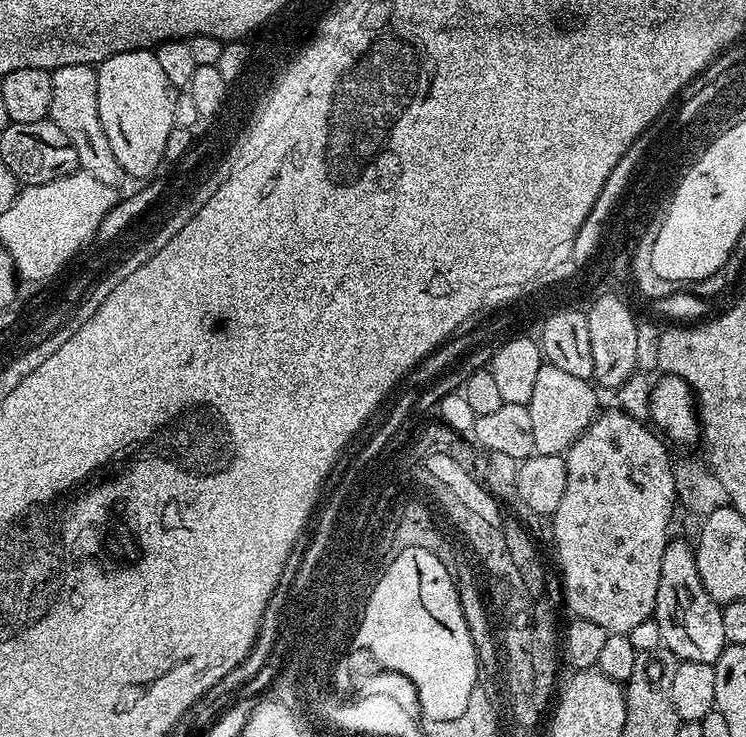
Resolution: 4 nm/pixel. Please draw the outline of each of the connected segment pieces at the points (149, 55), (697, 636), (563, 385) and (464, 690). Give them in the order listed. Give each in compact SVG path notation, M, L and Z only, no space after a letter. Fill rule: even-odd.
M155 51L123 52L106 58L96 68L98 78L98 118L102 118L102 130L110 138L114 158L118 158L122 170L129 177L148 176L164 160L166 138L174 126L174 89L166 74L160 69Z
M669 539L662 554L662 574L658 574L658 598L654 613L654 625L660 635L659 643L668 648L677 661L706 662L715 665L724 652L728 639L722 627L722 608L715 604L698 578L696 550L684 540Z
M541 363L534 381L534 394L530 394L528 403L534 446L539 455L558 456L567 453L569 446L592 425L598 415L595 391L597 389L592 380L583 380L558 366Z
M410 548L402 550L400 554L392 562L390 566L381 576L381 580L375 586L373 593L370 594L369 602L365 606L364 615L360 617L358 627L361 629L359 641L363 641L368 647L372 647L375 657L381 669L396 672L397 677L405 676L412 681L415 691L420 691L420 696L424 699L424 708L429 717L434 719L450 719L458 718L460 714L467 710L470 702L472 691L478 685L477 667L478 667L478 645L472 641L472 632L468 629L468 620L464 617L464 604L460 598L456 581L449 574L447 567L436 557L430 549Z

